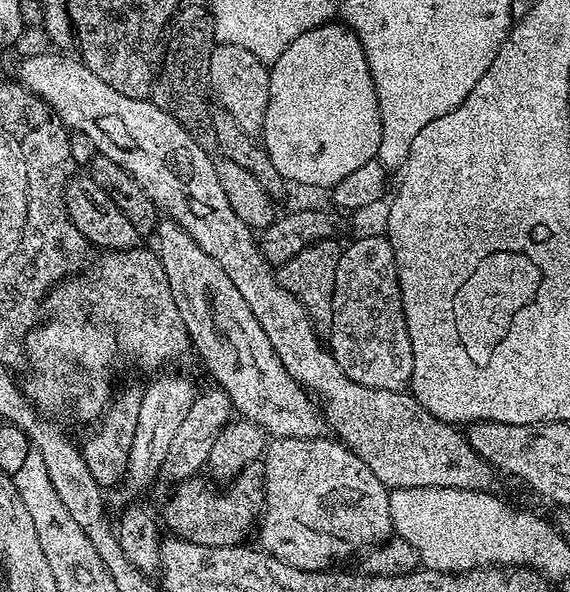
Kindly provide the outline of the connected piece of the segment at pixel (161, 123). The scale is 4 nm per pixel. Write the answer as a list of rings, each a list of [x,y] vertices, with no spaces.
[[[50,51],[29,59],[20,58],[17,82],[26,91],[31,91],[40,100],[48,104],[65,128],[70,132],[79,131],[86,134],[97,149],[98,154],[109,157],[111,161],[121,165],[123,169],[138,181],[146,191],[146,195],[154,201],[172,222],[183,227],[191,237],[204,249],[205,253],[229,273],[229,281],[237,285],[237,293],[245,297],[245,305],[253,309],[253,317],[261,321],[261,329],[265,329],[265,337],[279,357],[281,363],[289,369],[289,373],[304,389],[317,400],[326,426],[333,430],[334,438],[357,453],[369,469],[388,489],[421,489],[436,487],[437,489],[469,489],[470,491],[491,491],[494,488],[497,472],[491,464],[486,463],[472,449],[466,434],[458,426],[441,421],[416,401],[414,395],[407,391],[390,391],[389,389],[369,389],[365,385],[357,385],[345,377],[345,369],[337,365],[337,361],[319,344],[320,332],[315,329],[315,322],[309,317],[305,305],[281,285],[276,268],[258,246],[254,230],[245,225],[229,203],[228,194],[218,180],[216,165],[212,154],[201,147],[185,132],[185,127],[174,120],[163,109],[151,107],[145,99],[126,97],[118,93],[111,85],[101,80],[80,59],[61,51]]]

